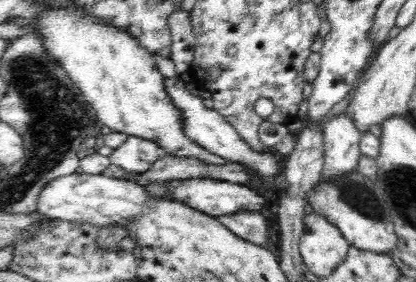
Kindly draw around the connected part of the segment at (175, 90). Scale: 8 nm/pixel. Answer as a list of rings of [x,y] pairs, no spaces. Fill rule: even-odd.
[[[164,78],[163,85],[165,93],[170,98],[173,106],[180,112],[181,128],[185,138],[206,150],[209,154],[215,154],[225,158],[231,163],[239,163],[245,168],[255,170],[257,178],[261,180],[263,188],[271,186],[271,180],[279,174],[277,169],[276,154],[273,150],[266,149],[262,152],[251,150],[238,132],[225,120],[215,109],[206,108],[203,103],[203,97],[191,95],[184,87],[181,86],[179,78]]]

